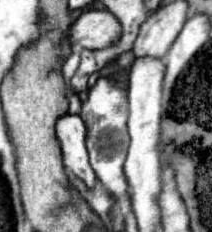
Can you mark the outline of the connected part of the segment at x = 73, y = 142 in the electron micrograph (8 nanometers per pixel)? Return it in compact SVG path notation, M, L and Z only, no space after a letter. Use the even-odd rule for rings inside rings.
M66 114L64 118L58 120L56 134L58 134L60 146L62 146L62 158L64 158L66 172L80 178L86 184L86 188L92 190L96 184L96 176L88 162L86 126L84 126L82 118Z

